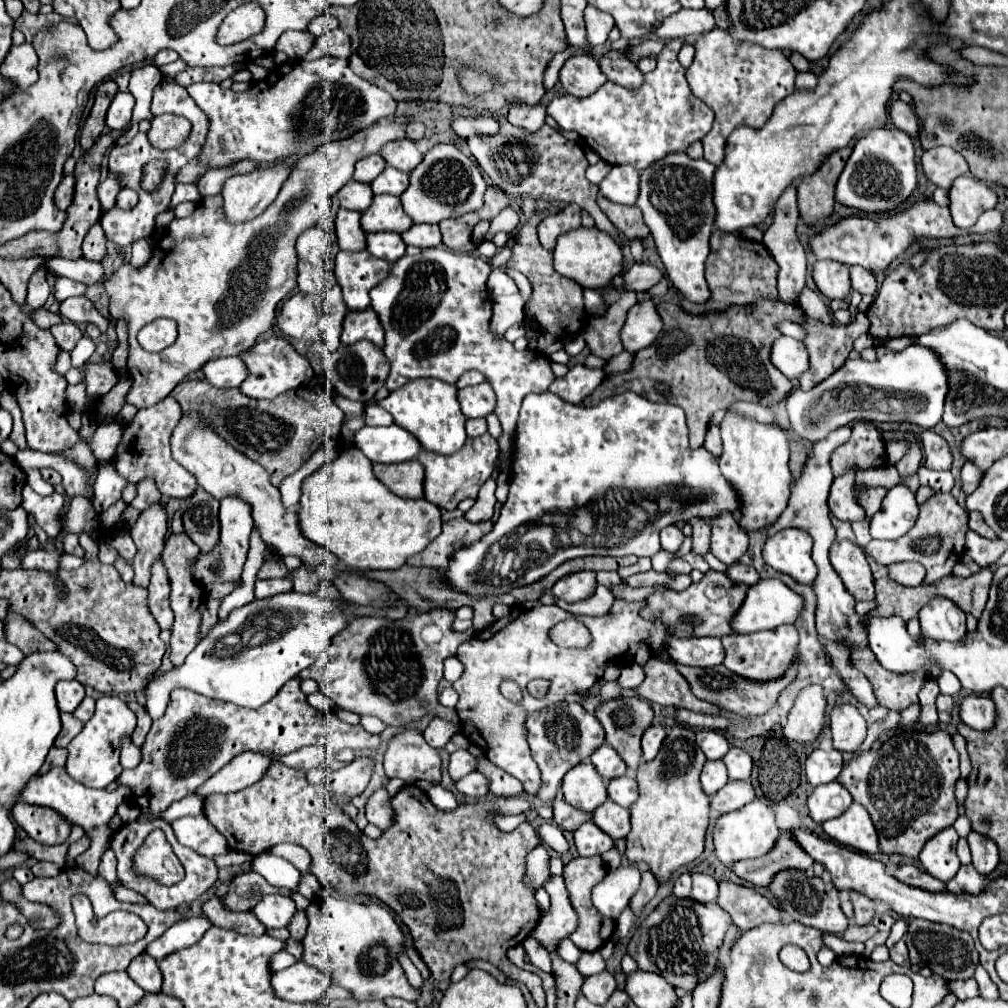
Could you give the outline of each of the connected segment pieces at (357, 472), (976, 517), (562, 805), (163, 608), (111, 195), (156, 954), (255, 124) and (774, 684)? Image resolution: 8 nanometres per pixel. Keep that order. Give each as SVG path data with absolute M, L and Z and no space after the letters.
M350 448L340 454L302 482L302 498L298 504L300 532L310 542L328 548L338 560L354 570L396 570L410 556L422 552L438 534L442 526L440 508L428 500L406 500L392 494L384 484L380 484L372 474L372 462L358 450Z
M970 512L970 530L974 530L976 534L980 534L980 536L984 536L988 540L994 540L996 538L994 530L982 520L982 514L980 512Z
M554 800L552 802L553 819L563 830L574 832L582 822L590 818L590 814L566 804L564 800Z
M160 558L152 564L152 578L148 586L148 606L156 622L160 624L160 628L170 630L174 620L174 614L170 610L170 578L166 576L166 566Z
M108 174L108 178L104 182L98 184L98 200L102 204L102 212L106 214L110 208L114 208L116 204L116 196L120 192L120 182L114 174Z
M208 916L182 920L174 924L170 930L166 930L166 934L162 934L158 940L154 940L154 944L148 944L144 954L152 956L154 960L162 960L162 956L168 956L170 952L196 944L208 928L212 928Z
M326 56L320 60L290 60L274 70L268 78L252 84L246 92L234 92L220 88L220 84L190 84L186 86L192 100L206 112L210 118L210 132L206 146L202 148L198 160L210 164L212 168L222 168L236 164L244 158L250 158L258 164L274 164L276 160L286 160L292 154L302 156L312 148L318 148L326 142L340 140L358 132L364 126L374 124L380 118L392 116L396 112L396 100L382 88L358 78L350 68L348 60Z
M796 658L790 664L790 670L784 672L780 678L774 680L742 680L742 676L734 676L734 672L730 672L724 664L714 666L714 668L690 668L690 666L678 666L680 674L688 680L692 692L696 698L700 700L708 700L712 704L720 704L724 710L736 712L740 716L758 716L758 714L766 714L778 700L780 692L796 678L798 674L798 664L800 660Z

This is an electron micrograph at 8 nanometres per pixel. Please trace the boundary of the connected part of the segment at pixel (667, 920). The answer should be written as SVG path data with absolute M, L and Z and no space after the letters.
M670 894L638 926L628 944L628 954L636 960L640 970L660 974L672 986L692 992L696 984L714 974L728 926L730 914L718 904L700 904L692 898L678 898Z

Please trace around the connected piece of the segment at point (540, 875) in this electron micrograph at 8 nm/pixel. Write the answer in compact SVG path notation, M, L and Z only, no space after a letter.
M538 844L536 848L532 848L532 852L526 856L526 874L524 874L524 884L532 890L542 888L542 884L546 884L550 880L550 854L546 850L544 844Z

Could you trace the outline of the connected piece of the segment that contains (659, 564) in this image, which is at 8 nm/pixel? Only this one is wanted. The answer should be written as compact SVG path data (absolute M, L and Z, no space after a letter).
M660 550L660 552L652 558L652 568L654 568L656 572L662 572L662 574L668 574L670 578L674 578L674 576L668 572L668 564L674 560L674 556L676 556L676 554L670 554L670 552L666 552L666 550Z

